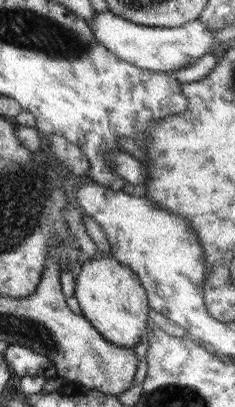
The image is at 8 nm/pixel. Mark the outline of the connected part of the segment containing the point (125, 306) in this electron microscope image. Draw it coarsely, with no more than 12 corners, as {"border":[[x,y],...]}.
{"border":[[98,254],[76,276],[81,315],[132,347],[150,305],[138,275]]}

